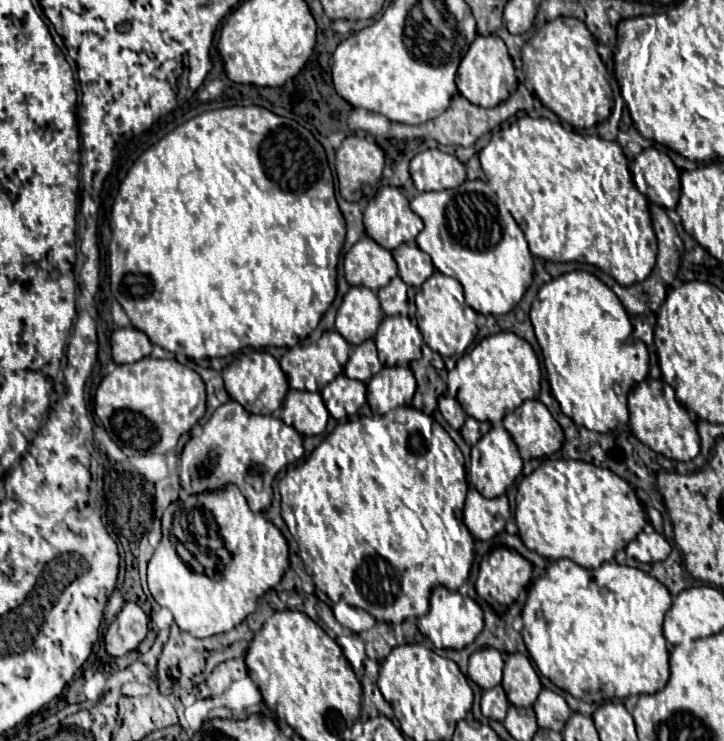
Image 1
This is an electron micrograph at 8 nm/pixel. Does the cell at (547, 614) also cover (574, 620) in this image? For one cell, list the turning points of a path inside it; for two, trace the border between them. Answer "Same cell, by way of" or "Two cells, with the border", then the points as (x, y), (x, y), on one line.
Same cell, by way of (564, 612)

